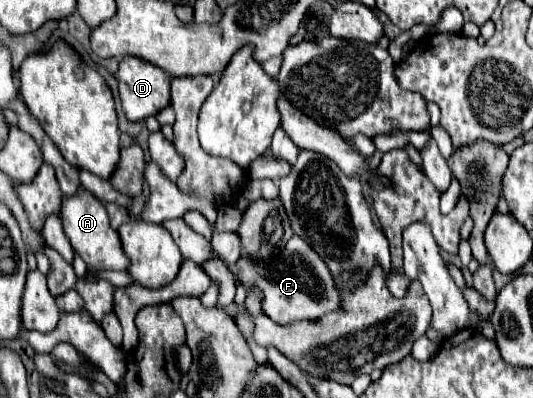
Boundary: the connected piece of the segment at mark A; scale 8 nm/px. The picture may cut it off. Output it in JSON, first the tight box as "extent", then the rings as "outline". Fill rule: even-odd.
{"extent":[60,188,130,270],"outline":[[[80,188],[78,194],[68,196],[62,204],[60,220],[72,242],[74,252],[78,256],[82,256],[82,260],[88,264],[88,268],[94,268],[94,270],[126,270],[128,268],[130,262],[122,250],[118,232],[112,230],[112,226],[108,222],[108,212],[106,212],[104,204],[98,198],[94,198],[90,192],[84,192]]]}

